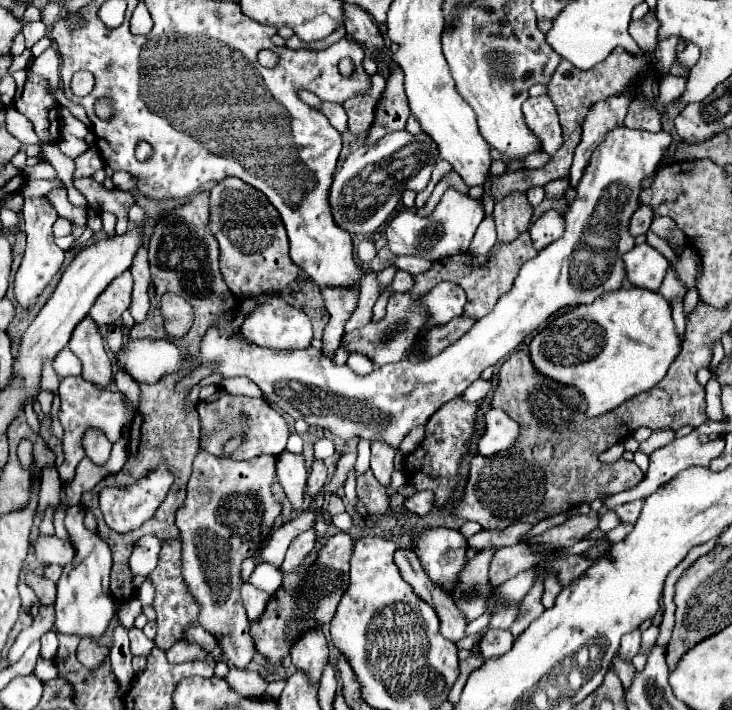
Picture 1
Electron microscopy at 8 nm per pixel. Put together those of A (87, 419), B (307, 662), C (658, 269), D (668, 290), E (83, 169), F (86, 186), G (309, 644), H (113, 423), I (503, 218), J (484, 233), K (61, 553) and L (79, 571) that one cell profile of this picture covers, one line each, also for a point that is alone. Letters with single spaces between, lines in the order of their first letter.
A H
B G
C
D
E
F
I
J
K
L

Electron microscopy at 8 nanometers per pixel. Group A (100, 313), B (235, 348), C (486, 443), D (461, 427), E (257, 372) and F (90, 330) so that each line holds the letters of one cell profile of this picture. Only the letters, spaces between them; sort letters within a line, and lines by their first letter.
A
B E
C
D
F

